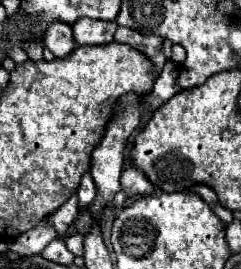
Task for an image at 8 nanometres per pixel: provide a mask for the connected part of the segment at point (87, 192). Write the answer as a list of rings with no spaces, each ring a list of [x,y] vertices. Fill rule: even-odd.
[[[87,170],[81,178],[81,184],[79,184],[79,190],[77,190],[77,196],[79,196],[79,206],[87,206],[95,200],[97,196],[97,188],[95,188],[95,180],[91,176],[91,172]]]

